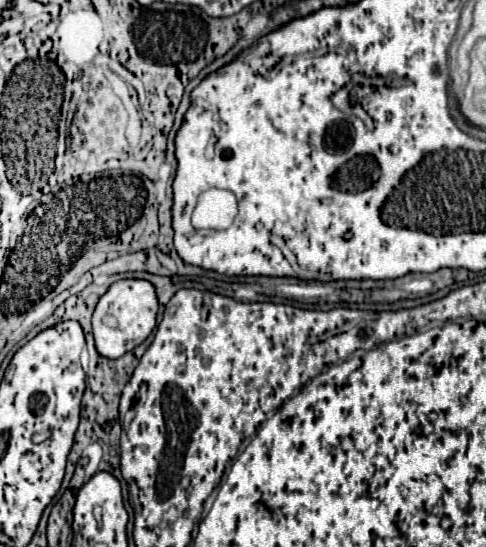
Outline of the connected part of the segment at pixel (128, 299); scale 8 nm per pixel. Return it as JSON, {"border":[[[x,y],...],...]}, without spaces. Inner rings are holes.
{"border":[[[120,279],[112,283],[112,287],[100,297],[92,315],[92,329],[98,353],[108,359],[118,359],[140,343],[144,343],[156,327],[156,311],[158,299],[152,283],[144,279]]]}

